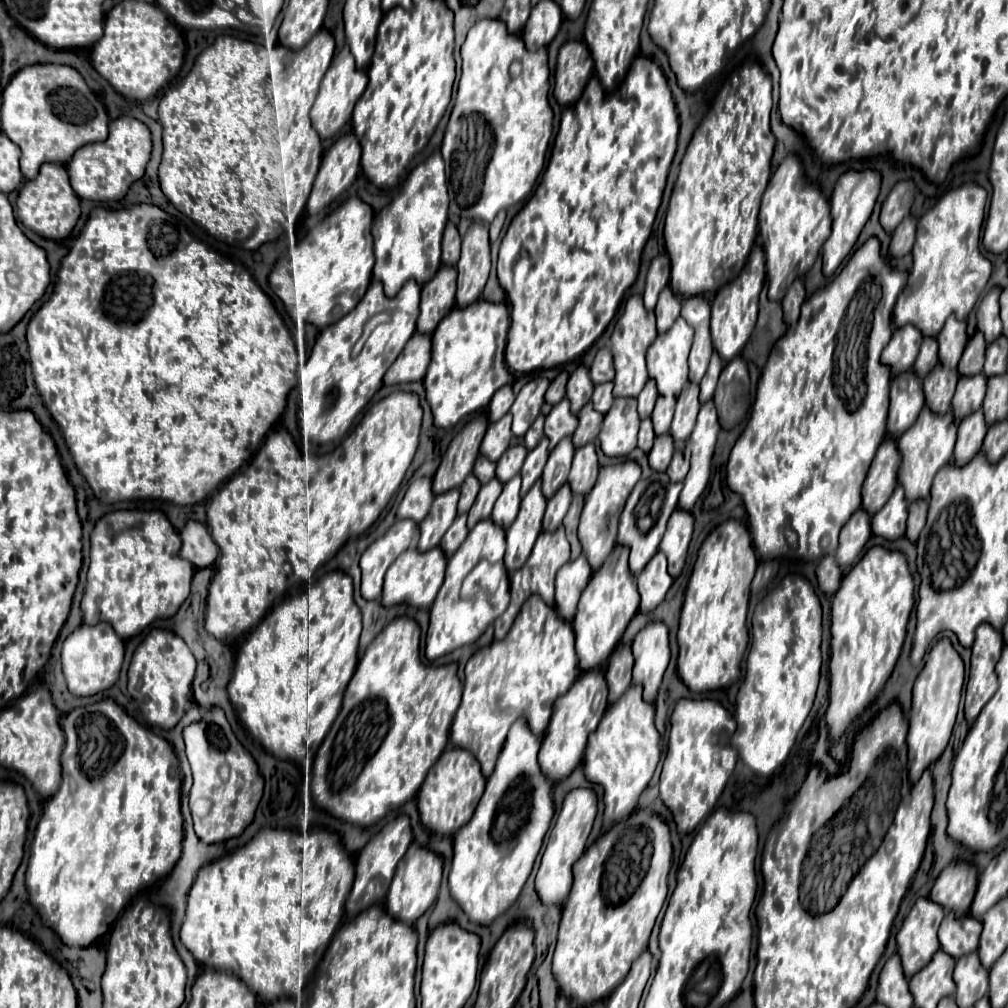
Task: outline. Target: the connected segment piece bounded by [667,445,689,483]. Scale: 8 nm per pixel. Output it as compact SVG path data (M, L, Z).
M681 445L677 447L677 451L675 451L675 455L673 455L673 461L671 461L671 467L667 469L667 475L669 475L669 479L673 481L673 483L677 483L677 481L683 481L685 479L685 475L687 475L687 461L683 459L683 453L681 453Z

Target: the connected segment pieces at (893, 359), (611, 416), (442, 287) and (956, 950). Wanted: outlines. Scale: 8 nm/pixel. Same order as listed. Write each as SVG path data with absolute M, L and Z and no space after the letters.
M903 327L903 329L897 329L893 333L893 339L891 343L883 349L883 355L881 355L881 363L891 367L891 375L901 375L905 371L909 371L919 355L919 347L921 347L921 341L923 341L923 335L917 327Z
M615 399L599 433L601 451L607 457L627 457L637 447L639 423L637 399Z
M441 267L439 275L421 289L421 315L417 321L417 331L431 335L439 321L455 307L455 287L457 271L455 267Z
M947 915L939 929L941 949L947 955L959 959L963 955L977 951L979 935L981 935L981 921L971 919L971 915L963 919L955 919L955 915Z

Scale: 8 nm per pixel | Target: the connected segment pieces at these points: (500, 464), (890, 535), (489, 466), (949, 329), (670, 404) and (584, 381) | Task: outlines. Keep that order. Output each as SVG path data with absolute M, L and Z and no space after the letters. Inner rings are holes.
M523 445L509 447L503 453L503 457L497 461L497 479L501 483L507 483L511 477L519 475L519 471L523 467L523 461L525 461L525 455L527 455L527 449Z
M897 487L885 507L871 517L871 531L877 537L895 541L905 535L907 501L903 499L903 487Z
M483 455L477 459L473 475L481 481L481 485L487 485L495 477L495 463L489 459L483 459Z
M955 317L947 319L943 331L937 335L937 343L939 343L939 363L949 371L957 371L957 363L967 345L965 323L957 321Z
M663 397L657 399L657 405L655 405L653 415L651 415L651 421L653 421L653 427L655 427L655 435L669 433L673 411L675 411L675 399L663 399Z
M579 365L567 383L567 399L571 401L571 411L577 415L581 407L591 399L591 395L593 395L593 383L589 379L589 371L587 367Z

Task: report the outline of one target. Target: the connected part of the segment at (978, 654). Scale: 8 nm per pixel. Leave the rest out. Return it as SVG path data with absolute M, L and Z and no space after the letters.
M983 623L977 627L977 637L971 655L971 671L965 689L965 719L969 725L975 723L981 709L997 691L995 665L1001 657L1003 637L991 625Z

